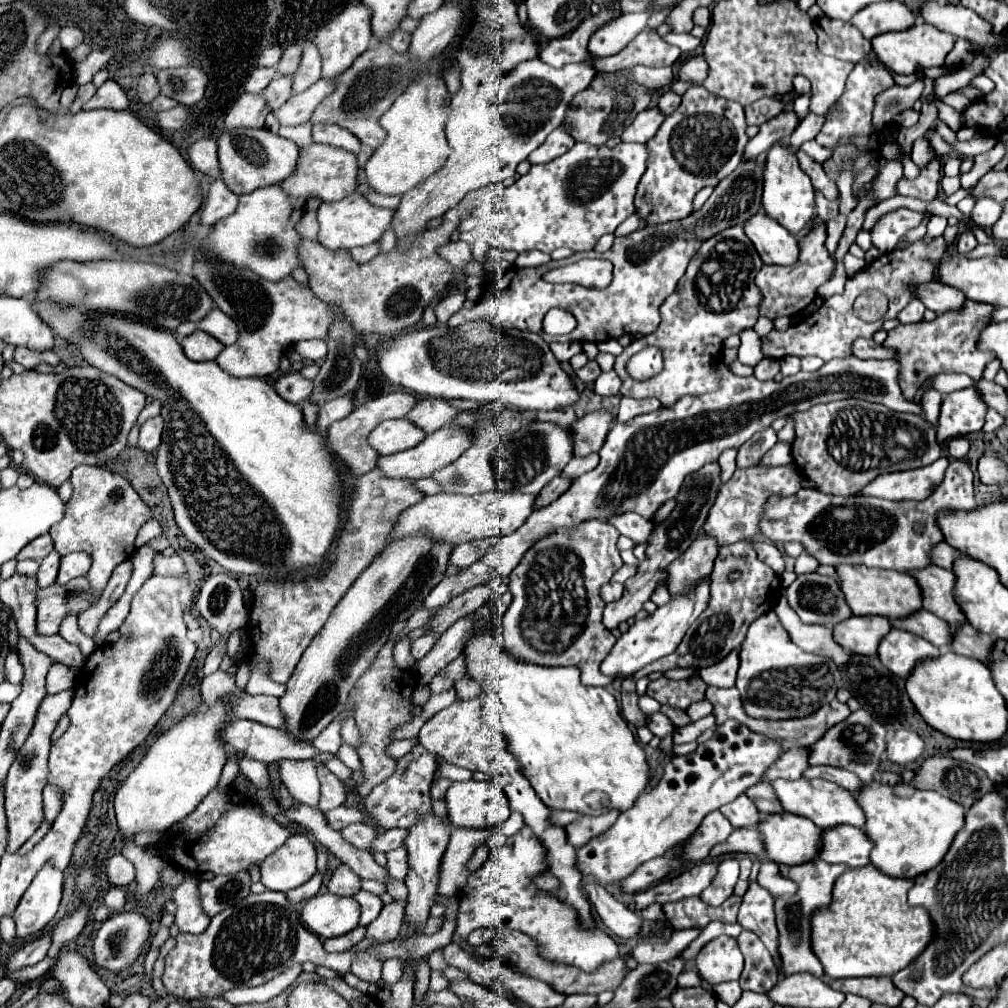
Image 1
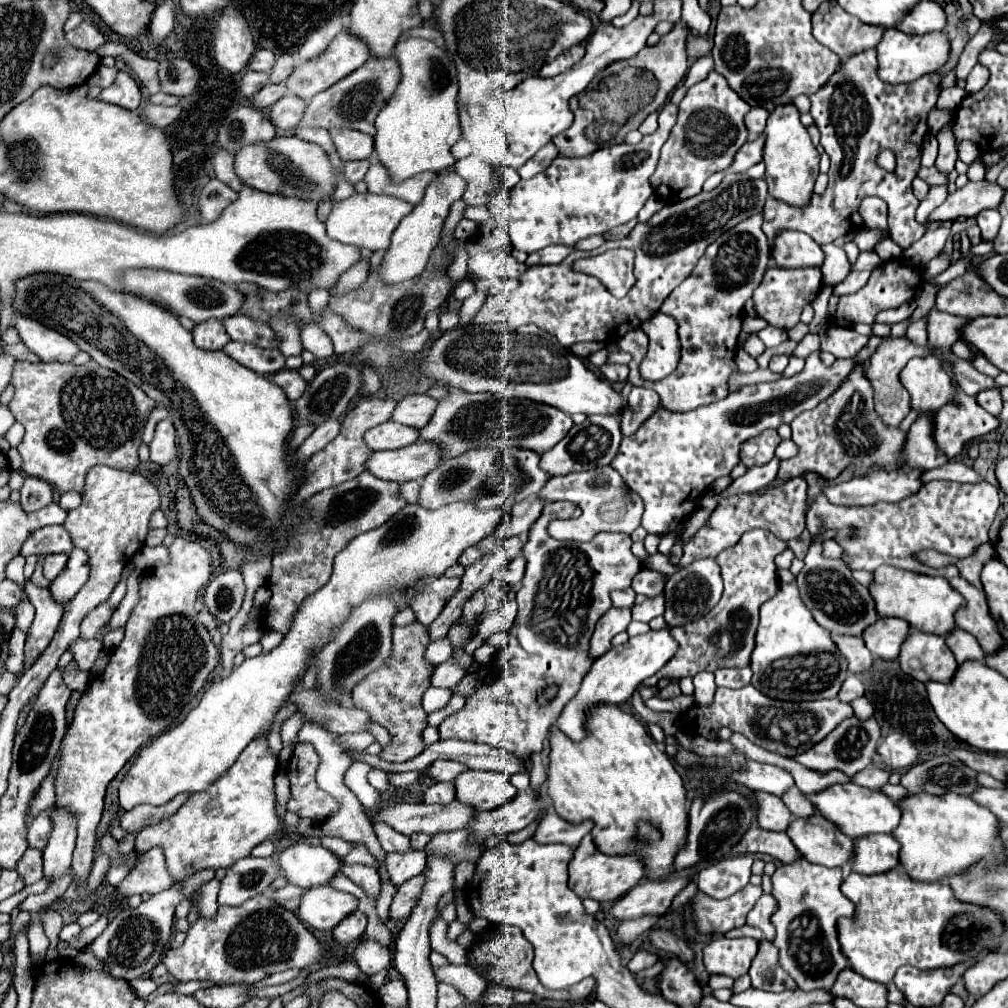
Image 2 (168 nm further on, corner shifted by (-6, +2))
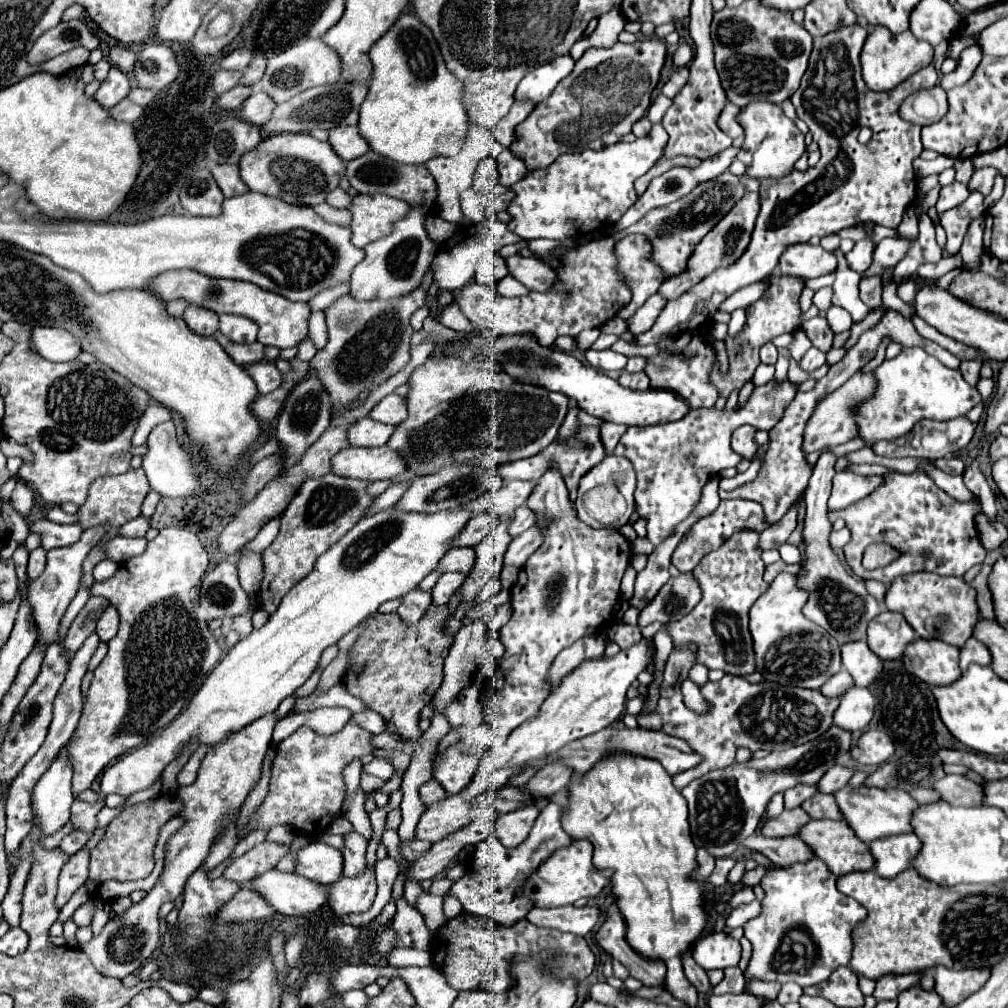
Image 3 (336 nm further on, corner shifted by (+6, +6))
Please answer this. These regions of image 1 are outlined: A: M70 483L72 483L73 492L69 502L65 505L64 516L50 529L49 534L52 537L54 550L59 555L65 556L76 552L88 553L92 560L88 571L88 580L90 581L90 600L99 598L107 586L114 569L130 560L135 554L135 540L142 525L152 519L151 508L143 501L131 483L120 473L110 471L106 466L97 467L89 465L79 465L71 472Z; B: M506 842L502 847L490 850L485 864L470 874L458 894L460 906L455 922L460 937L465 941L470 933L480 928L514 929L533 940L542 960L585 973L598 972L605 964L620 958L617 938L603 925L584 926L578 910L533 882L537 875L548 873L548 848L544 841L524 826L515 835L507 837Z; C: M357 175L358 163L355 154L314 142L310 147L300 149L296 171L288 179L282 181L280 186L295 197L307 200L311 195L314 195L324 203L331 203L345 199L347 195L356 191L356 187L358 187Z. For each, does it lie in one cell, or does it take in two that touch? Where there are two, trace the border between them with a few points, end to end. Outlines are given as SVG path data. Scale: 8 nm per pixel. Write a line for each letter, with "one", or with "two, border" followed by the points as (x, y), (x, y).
A: one
B: one
C: one

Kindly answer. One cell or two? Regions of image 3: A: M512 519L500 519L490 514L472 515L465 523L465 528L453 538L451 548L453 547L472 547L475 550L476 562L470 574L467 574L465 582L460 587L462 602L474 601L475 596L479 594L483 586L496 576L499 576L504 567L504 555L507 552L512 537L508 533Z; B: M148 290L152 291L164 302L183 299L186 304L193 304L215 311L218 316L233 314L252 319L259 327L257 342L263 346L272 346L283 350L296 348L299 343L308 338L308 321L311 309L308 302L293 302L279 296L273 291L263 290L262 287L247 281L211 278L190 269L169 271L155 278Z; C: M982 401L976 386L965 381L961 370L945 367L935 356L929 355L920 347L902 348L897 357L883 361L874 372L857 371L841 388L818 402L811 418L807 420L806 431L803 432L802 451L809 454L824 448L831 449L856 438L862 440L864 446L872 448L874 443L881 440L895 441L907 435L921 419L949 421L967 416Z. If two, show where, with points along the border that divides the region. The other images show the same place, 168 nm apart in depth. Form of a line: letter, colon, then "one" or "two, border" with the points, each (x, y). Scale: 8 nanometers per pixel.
A: two, border (498, 520), (493, 529), (472, 547)
B: one
C: two, border (874, 372), (875, 386), (873, 392), (859, 400), (851, 409), (856, 427), (856, 437)

